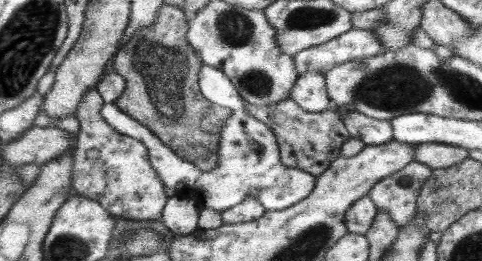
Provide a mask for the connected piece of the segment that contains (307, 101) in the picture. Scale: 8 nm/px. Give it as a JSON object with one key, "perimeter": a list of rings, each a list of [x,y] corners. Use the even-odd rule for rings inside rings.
{"perimeter":[[[318,71],[305,72],[299,76],[290,98],[306,112],[322,113],[332,107],[328,90],[325,89],[325,76]]]}

